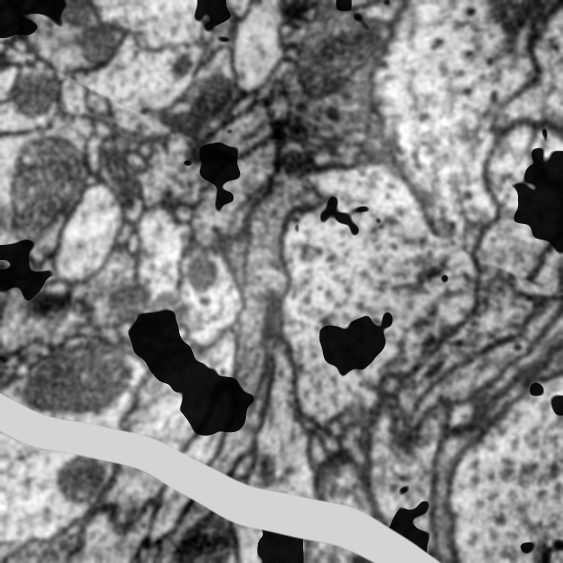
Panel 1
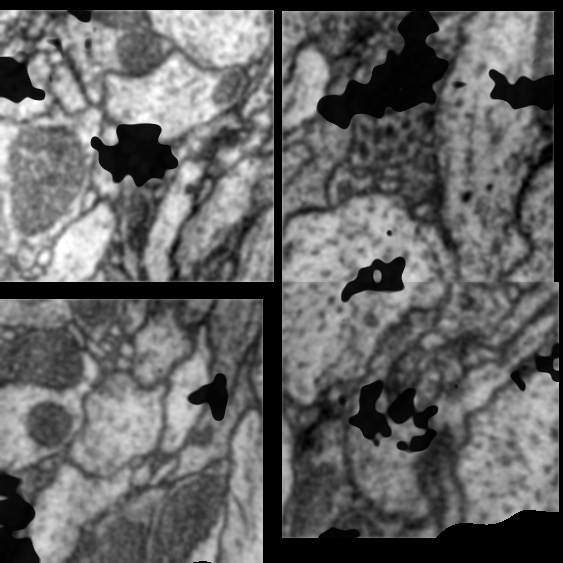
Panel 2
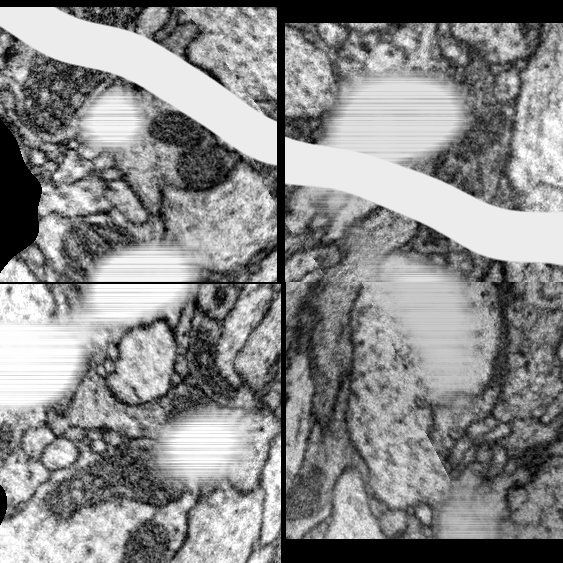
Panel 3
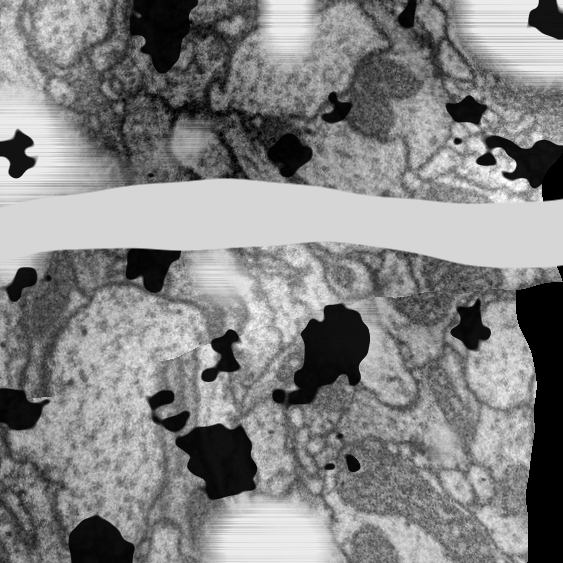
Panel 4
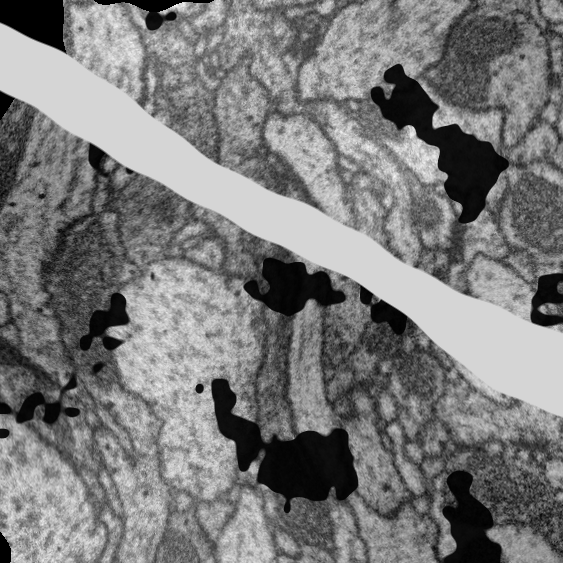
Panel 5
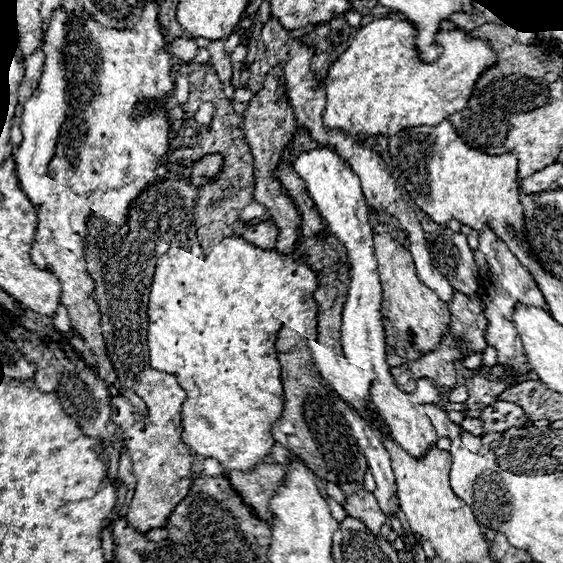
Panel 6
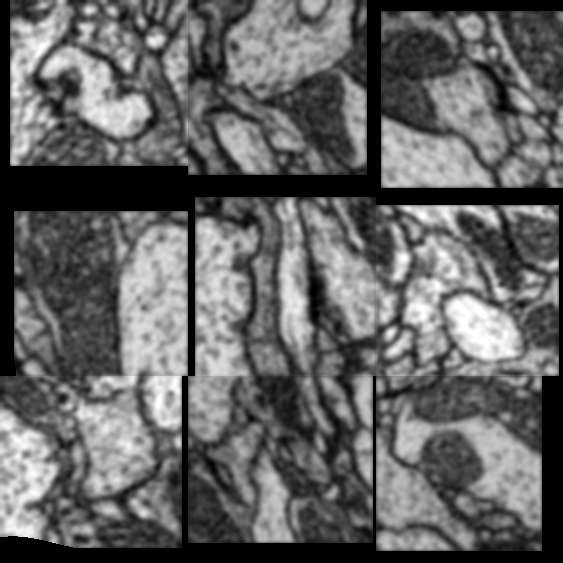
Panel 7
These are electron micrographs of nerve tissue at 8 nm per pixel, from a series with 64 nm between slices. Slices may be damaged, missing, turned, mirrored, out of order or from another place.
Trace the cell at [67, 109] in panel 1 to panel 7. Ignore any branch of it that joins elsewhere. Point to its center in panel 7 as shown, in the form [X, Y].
[518, 174]

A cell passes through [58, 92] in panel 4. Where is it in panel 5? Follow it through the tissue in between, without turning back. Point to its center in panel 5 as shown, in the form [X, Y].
[168, 79]

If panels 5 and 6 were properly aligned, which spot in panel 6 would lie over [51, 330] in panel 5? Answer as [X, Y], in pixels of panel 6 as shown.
[99, 321]

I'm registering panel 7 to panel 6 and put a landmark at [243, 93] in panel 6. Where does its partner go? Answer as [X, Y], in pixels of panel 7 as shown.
[159, 38]

